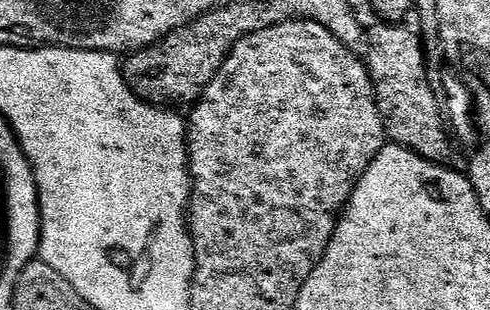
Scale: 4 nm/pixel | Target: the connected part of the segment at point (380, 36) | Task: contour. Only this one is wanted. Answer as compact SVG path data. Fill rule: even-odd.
M379 21L376 24L376 27L368 26L365 31L365 66L371 77L371 88L375 91L375 104L383 122L383 134L389 137L392 144L409 149L423 159L446 164L451 155L453 139L445 126L440 96L436 88L435 91L431 88L431 79L427 76L424 40L416 32L415 36L409 28L403 27L407 25L402 22Z

